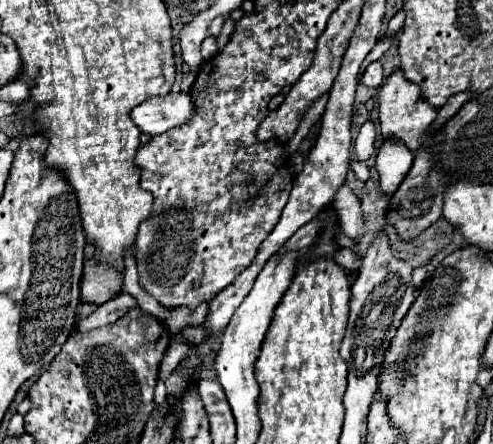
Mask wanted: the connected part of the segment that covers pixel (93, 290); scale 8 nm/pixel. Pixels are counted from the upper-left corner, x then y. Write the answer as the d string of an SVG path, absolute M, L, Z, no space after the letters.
M86 260L82 274L82 302L102 306L114 300L122 292L122 276L114 264L104 264L100 260Z

